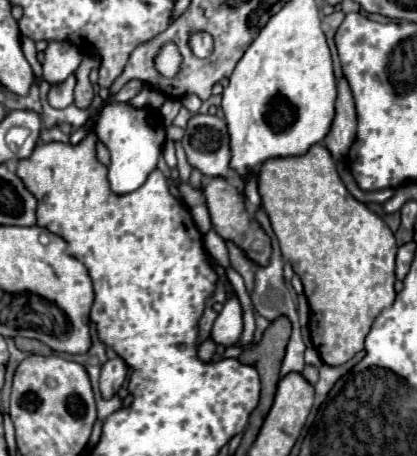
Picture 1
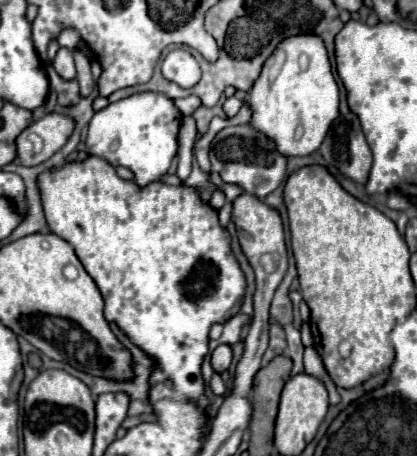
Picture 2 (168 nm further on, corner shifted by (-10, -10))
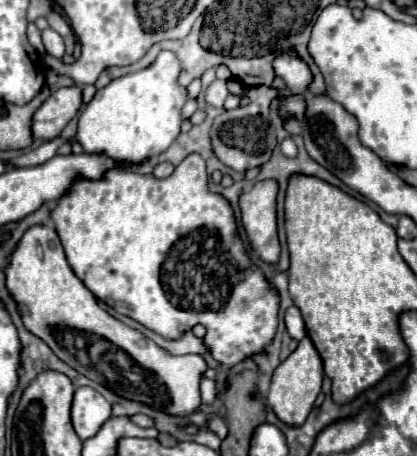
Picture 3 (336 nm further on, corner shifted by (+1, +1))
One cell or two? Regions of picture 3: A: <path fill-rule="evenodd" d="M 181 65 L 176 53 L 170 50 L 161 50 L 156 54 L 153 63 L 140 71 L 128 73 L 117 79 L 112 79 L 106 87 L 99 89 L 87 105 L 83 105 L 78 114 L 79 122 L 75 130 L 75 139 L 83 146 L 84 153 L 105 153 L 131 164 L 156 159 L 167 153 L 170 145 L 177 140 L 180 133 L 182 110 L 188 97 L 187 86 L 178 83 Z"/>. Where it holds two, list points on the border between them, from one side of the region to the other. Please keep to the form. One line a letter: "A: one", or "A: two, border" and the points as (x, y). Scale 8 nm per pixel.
A: one

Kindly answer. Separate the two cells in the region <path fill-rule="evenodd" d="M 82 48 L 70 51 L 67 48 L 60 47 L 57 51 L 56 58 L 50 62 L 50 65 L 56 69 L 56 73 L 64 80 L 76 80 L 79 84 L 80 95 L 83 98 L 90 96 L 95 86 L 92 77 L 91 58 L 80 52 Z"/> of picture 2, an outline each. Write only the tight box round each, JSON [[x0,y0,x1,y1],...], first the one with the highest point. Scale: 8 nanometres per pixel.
[[50,47,77,80],[73,48,95,98]]

